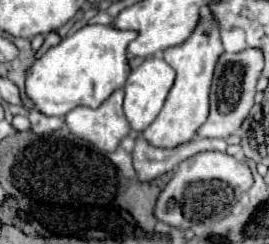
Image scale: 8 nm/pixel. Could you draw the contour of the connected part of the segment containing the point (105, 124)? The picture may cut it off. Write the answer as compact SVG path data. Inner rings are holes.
M118 88L104 104L98 108L78 106L66 114L66 124L70 132L86 142L92 142L104 152L114 152L120 140L130 132L128 120L122 110L124 90Z

